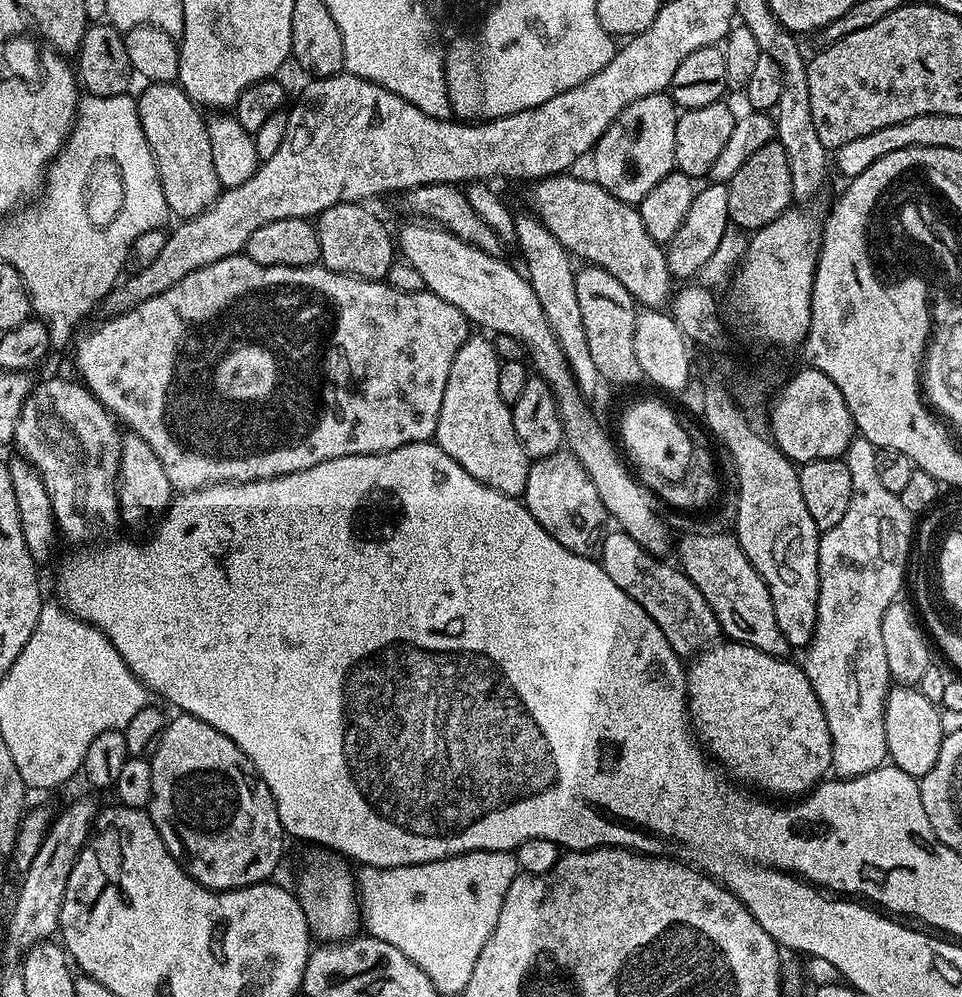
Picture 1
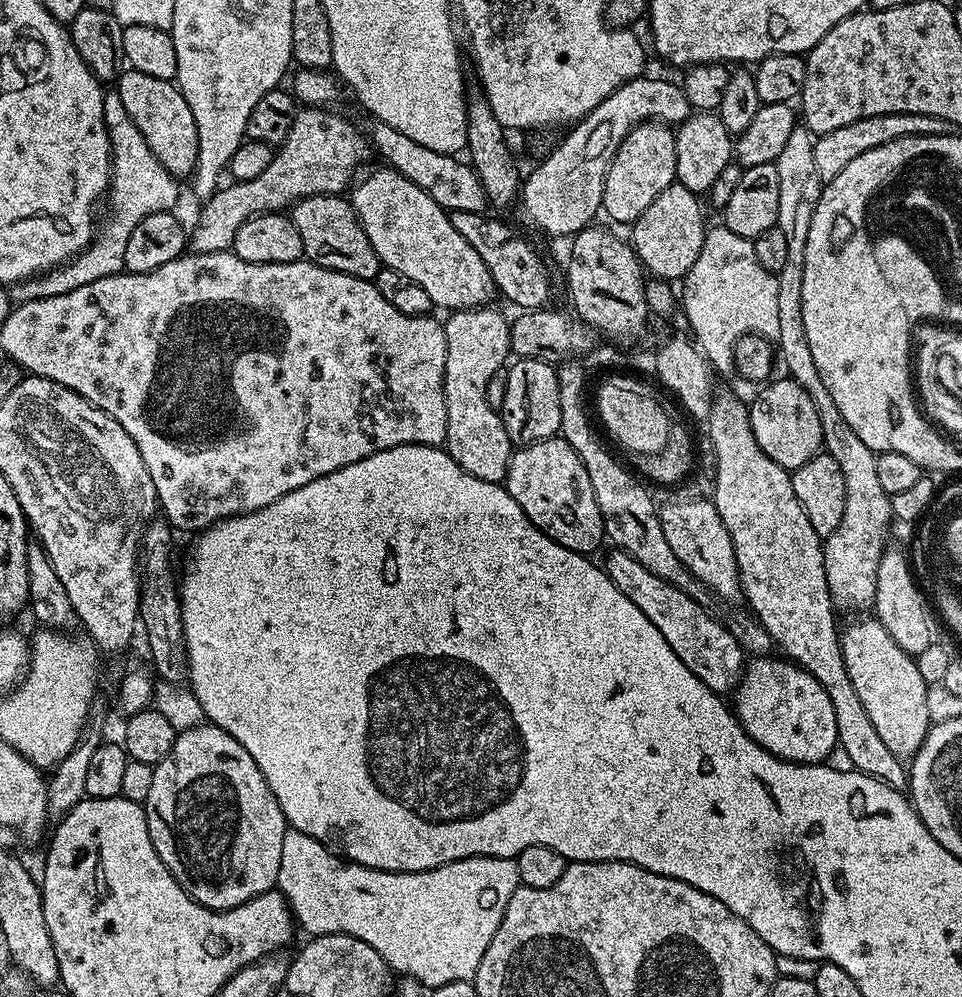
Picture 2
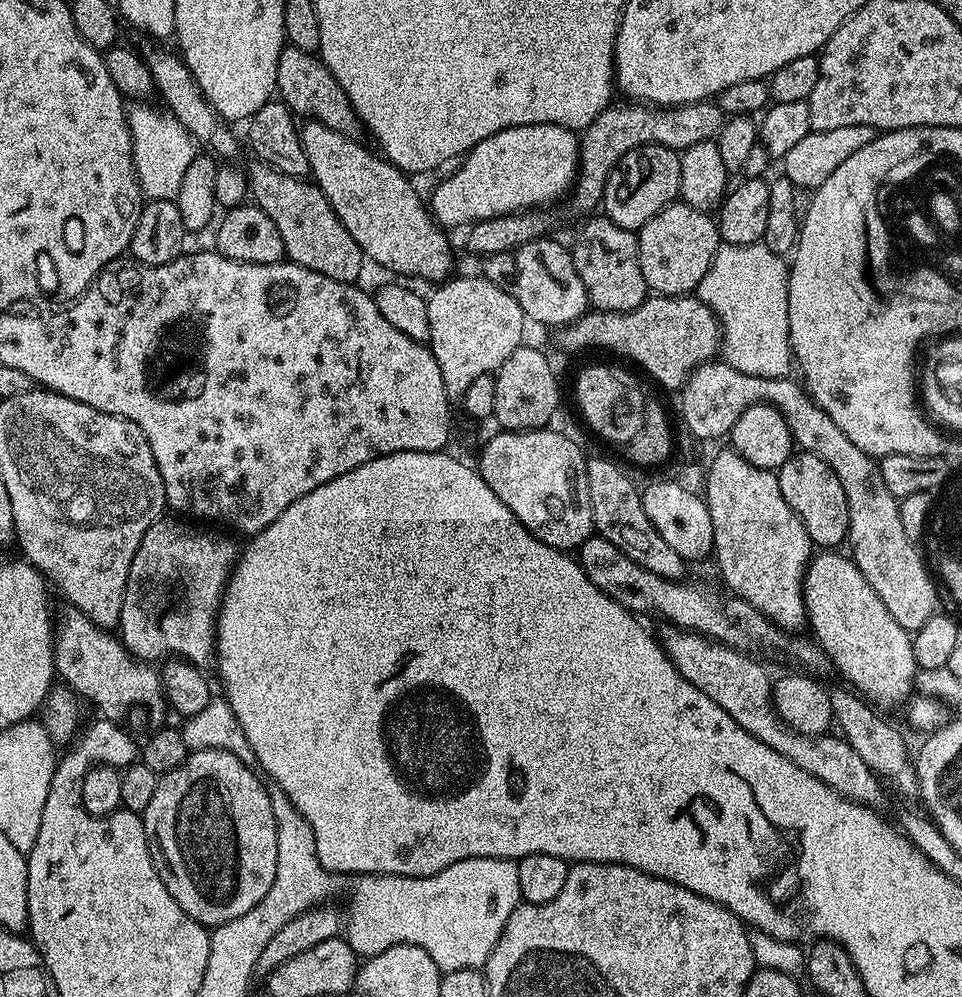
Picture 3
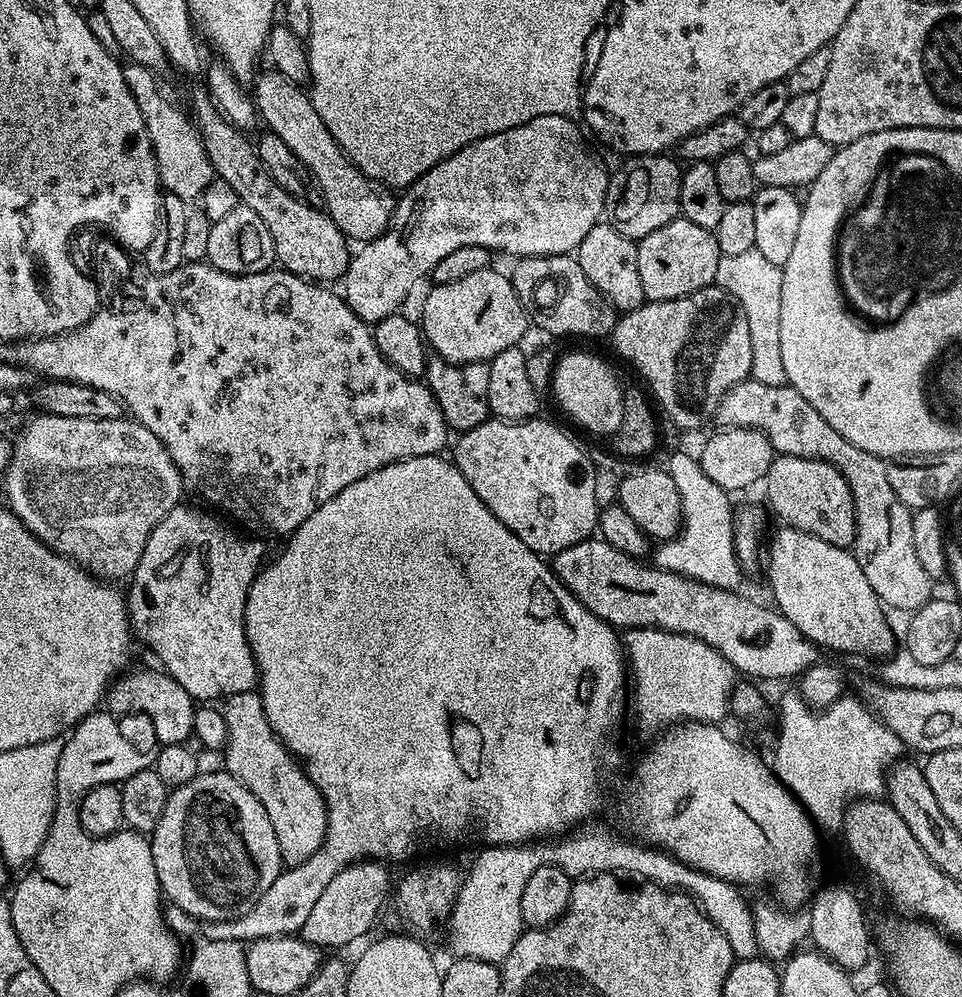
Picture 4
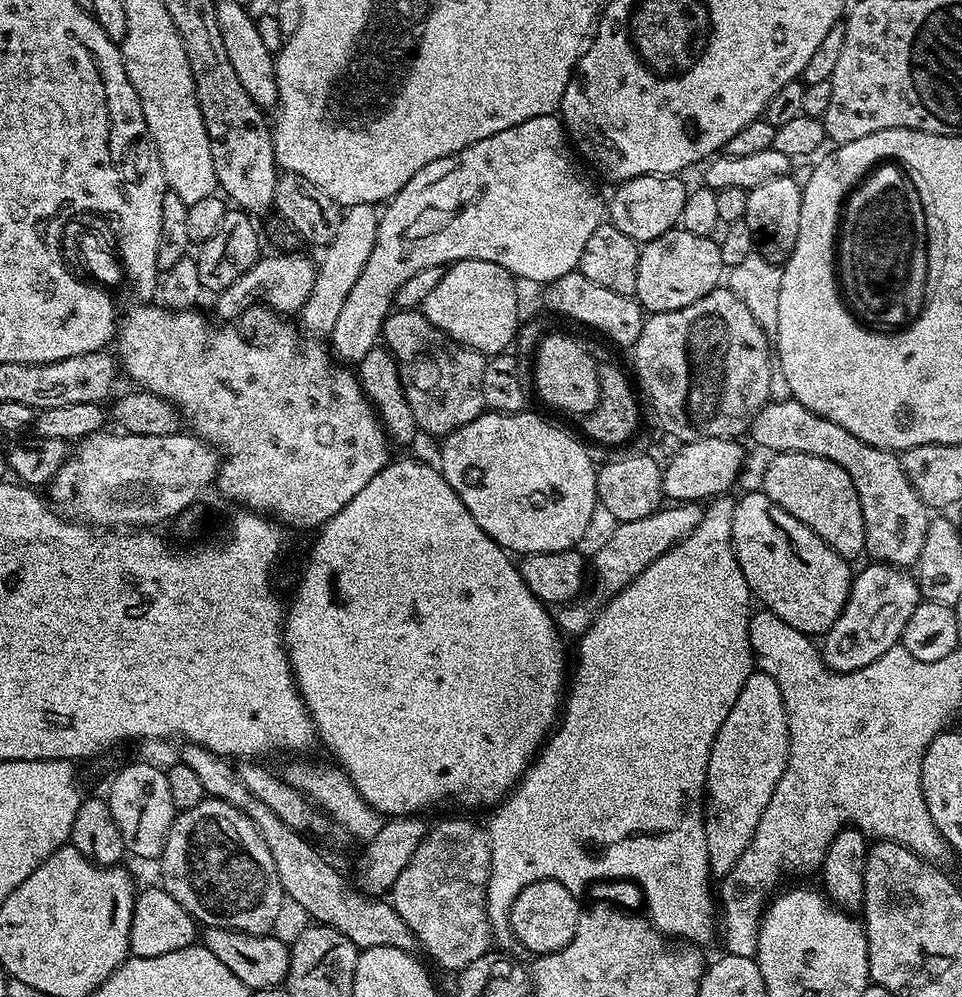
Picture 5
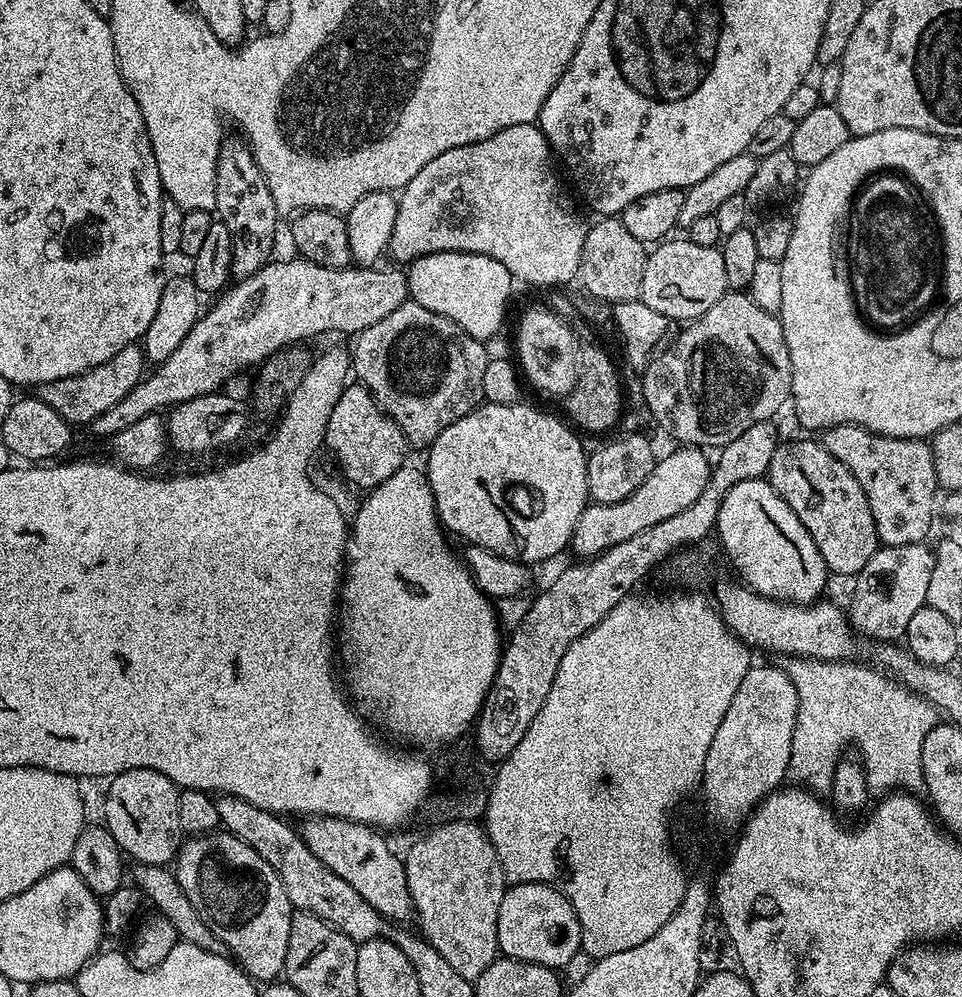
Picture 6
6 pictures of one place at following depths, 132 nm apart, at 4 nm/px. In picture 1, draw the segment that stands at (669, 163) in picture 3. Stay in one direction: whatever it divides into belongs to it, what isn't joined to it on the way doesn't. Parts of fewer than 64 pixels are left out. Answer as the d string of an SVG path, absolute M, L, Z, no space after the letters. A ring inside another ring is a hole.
M667 91L638 98L638 102L630 102L630 106L626 106L626 110L622 110L622 114L614 118L614 122L605 130L602 138L598 138L595 148L590 153L593 172L591 175L596 183L601 184L610 194L614 194L614 198L627 204L639 205L640 200L646 198L646 194L650 194L650 190L654 190L654 186L658 186L658 182L662 182L662 178L666 178L666 174L670 174L676 168L674 134L677 115L676 103Z

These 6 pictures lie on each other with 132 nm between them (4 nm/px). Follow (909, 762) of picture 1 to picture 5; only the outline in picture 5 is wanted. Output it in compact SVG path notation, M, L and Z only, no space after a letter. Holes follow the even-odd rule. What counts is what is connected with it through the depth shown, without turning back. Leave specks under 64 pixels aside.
M763 490L748 492L739 501L735 501L732 510L732 549L736 551L738 566L746 578L753 597L767 606L775 616L782 618L799 632L823 634L842 614L848 601L848 591L852 589L854 572L849 561L840 556L829 544L822 542L814 530L810 530L798 518L786 514Z

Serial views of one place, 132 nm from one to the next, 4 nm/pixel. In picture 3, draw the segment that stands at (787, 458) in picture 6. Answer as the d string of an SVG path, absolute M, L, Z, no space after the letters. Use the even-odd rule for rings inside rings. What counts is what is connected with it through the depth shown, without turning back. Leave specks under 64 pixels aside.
M797 451L776 472L778 486L782 486L782 498L798 514L802 526L806 526L806 534L810 534L813 545L824 550L836 550L848 538L848 499L846 490L842 490L842 482L838 482L838 474L822 458L813 452Z

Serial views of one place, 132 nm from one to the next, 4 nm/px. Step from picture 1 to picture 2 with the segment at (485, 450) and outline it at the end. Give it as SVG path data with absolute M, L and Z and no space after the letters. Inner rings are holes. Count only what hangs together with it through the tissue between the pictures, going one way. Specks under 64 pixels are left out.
M493 306L478 308L462 308L451 313L449 320L443 321L446 334L446 366L444 367L444 401L446 402L446 451L474 478L482 478L482 482L503 485L508 479L508 463L512 461L514 445L506 434L506 426L502 422L499 411L486 402L486 386L490 386L490 378L501 371L509 363L512 347L510 346L510 320Z

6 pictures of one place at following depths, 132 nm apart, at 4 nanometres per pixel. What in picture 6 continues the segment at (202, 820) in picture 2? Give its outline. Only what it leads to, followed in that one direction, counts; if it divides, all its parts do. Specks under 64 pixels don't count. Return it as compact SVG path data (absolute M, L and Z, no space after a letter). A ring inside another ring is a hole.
M213 830L193 835L181 843L174 871L190 906L194 906L225 949L238 958L240 967L253 981L275 981L284 971L294 909L278 874L274 874L274 866L254 846L246 846L242 838Z

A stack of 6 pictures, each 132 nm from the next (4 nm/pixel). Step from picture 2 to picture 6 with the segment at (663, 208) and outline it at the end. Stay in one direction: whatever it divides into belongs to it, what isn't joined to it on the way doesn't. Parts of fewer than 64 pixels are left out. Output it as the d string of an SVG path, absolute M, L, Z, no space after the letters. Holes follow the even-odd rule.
M668 238L657 243L648 252L646 266L642 270L640 299L646 306L650 306L650 310L658 310L658 314L668 317L669 321L684 320L680 322L691 322L702 314L706 314L706 310L710 310L710 306L714 306L714 302L718 302L718 298L722 298L725 292L729 291L726 282L726 262L722 262L719 247L698 246L698 242L687 238L672 239Z

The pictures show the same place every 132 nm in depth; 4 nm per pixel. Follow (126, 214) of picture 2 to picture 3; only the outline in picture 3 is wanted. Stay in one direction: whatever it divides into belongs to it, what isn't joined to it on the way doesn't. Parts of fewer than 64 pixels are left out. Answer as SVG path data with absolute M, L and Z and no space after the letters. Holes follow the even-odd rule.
M132 98L124 106L140 190L148 200L175 200L178 190L182 190L182 178L186 170L190 170L190 162L198 155L198 148L192 133L187 132L171 114L143 103L146 103L143 99Z

